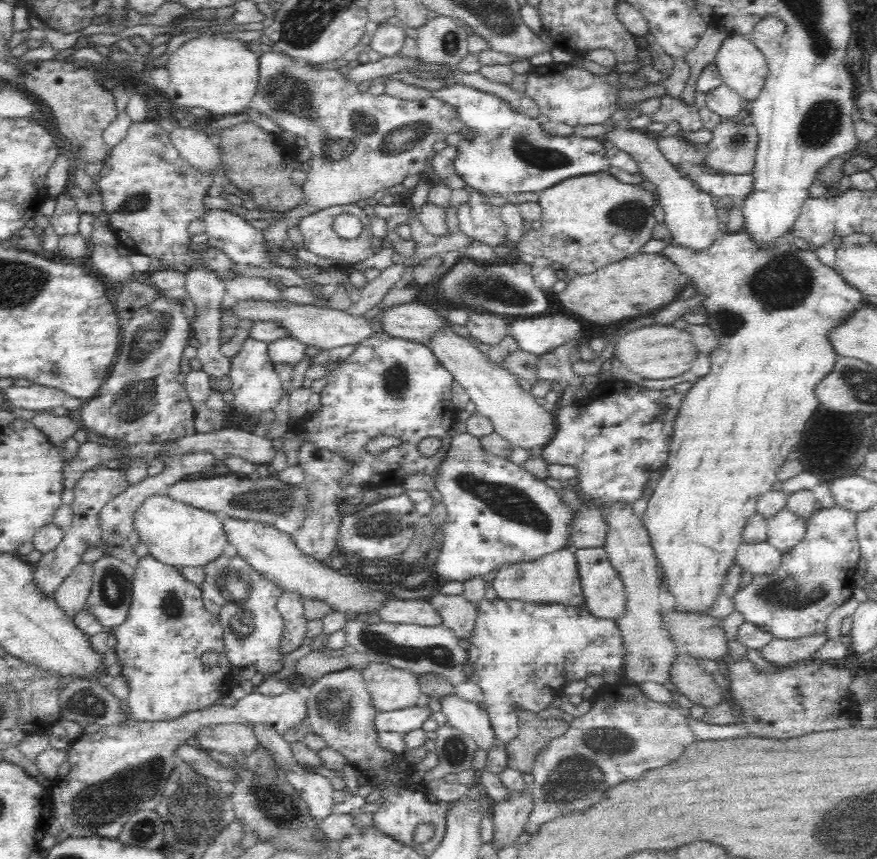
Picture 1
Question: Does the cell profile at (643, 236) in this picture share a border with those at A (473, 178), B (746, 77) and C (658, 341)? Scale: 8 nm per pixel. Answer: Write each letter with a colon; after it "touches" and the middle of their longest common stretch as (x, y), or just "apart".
A: touches (573, 177)
B: apart
C: apart

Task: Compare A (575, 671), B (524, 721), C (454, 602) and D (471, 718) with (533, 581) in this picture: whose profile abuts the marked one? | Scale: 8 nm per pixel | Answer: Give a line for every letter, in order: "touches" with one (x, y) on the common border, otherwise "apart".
A: touches (539, 601)
B: apart
C: apart
D: apart

